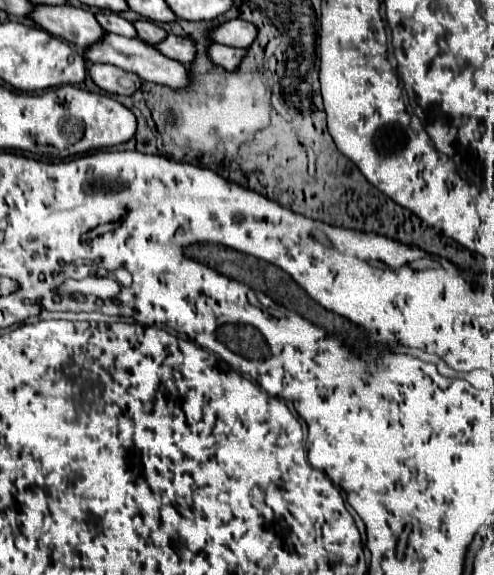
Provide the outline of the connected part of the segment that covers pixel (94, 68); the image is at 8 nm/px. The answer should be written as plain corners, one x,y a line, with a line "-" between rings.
92,63
88,69
92,81
112,95
132,95
142,87
142,79
108,63

